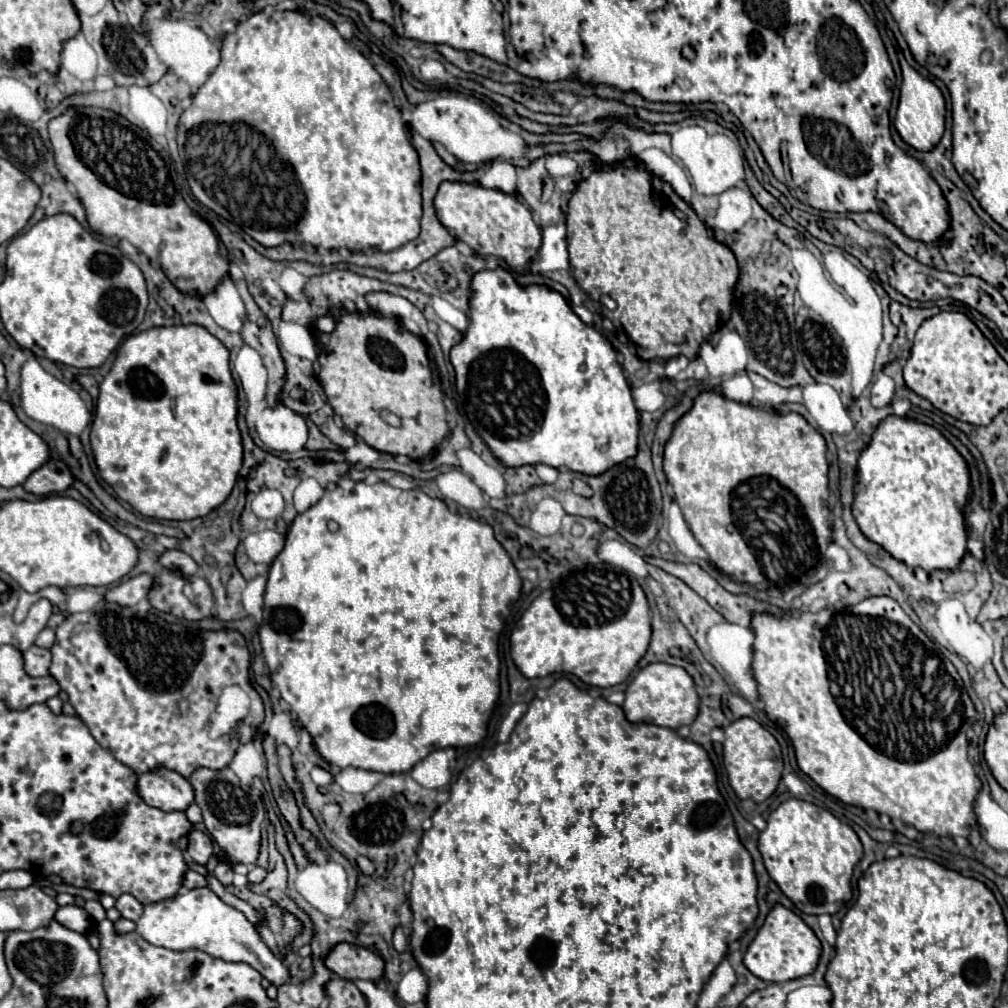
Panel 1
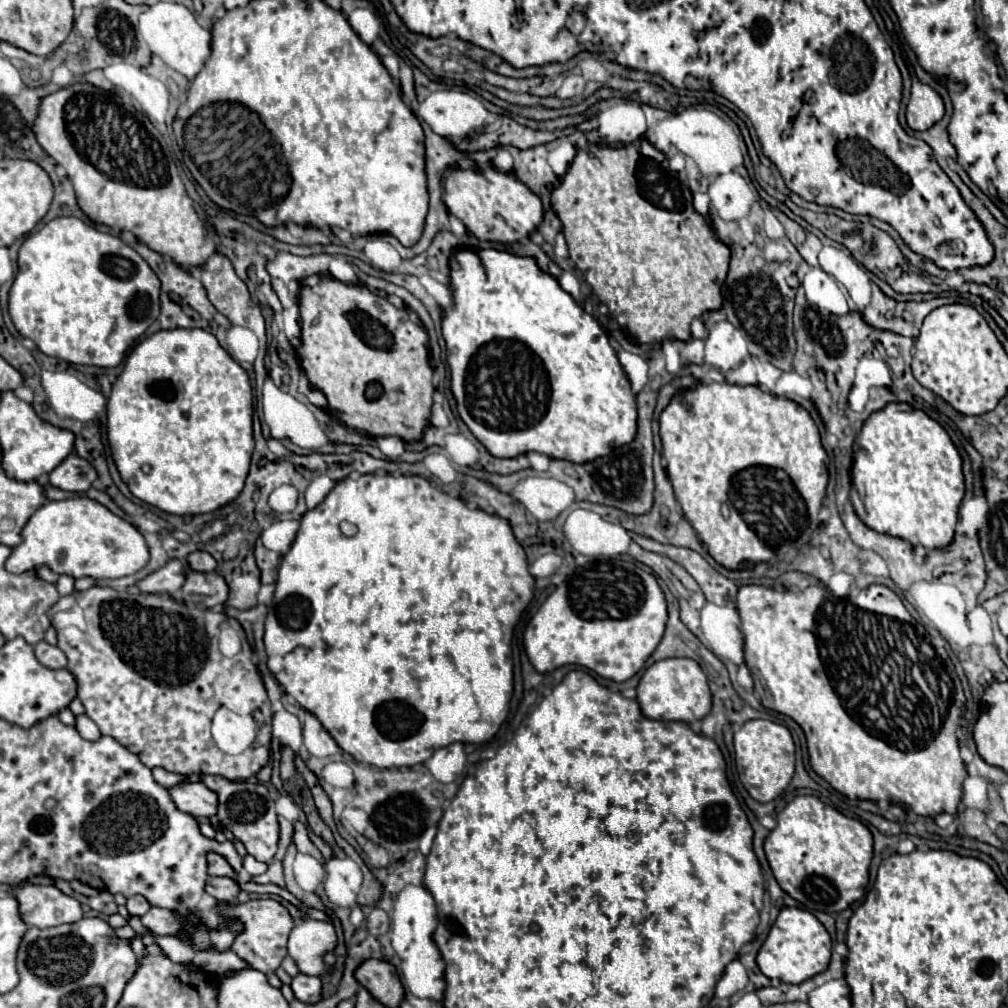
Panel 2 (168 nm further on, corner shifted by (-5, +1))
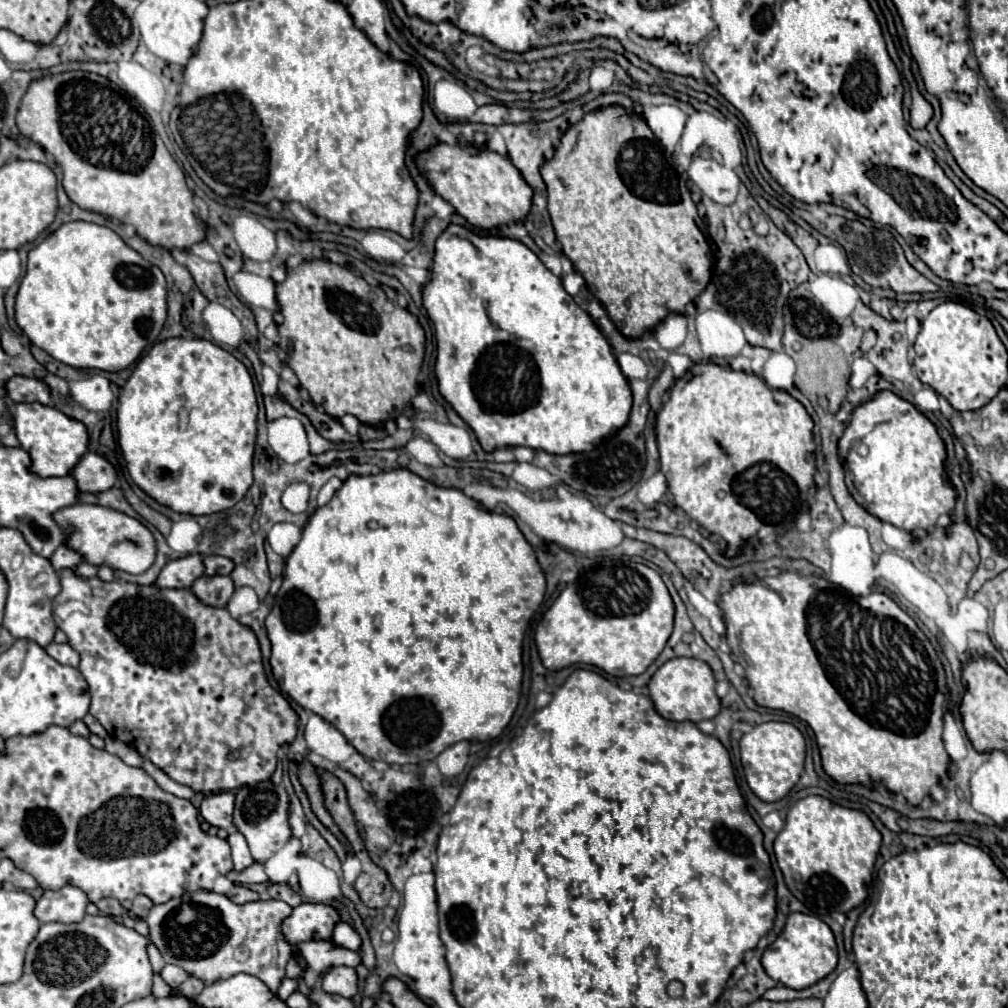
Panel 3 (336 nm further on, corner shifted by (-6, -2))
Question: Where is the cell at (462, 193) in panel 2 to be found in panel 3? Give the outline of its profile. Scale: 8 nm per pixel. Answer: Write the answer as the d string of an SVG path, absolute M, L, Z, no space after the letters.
M438 143L434 149L418 155L416 163L434 191L446 199L472 227L490 231L500 225L524 221L530 213L534 195L530 185L508 159L490 149L464 147L462 143L454 147Z

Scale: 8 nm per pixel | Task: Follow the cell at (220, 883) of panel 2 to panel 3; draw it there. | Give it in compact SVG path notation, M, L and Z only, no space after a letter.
M234 885L234 887L230 889L230 893L228 893L228 899L234 901L234 903L248 903L248 901L258 901L260 895L254 893L254 891L250 891L250 889L244 887L244 885Z

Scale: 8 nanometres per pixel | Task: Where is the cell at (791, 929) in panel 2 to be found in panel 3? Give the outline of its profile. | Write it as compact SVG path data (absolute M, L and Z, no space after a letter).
M792 913L786 919L782 933L762 955L764 971L774 981L780 981L790 989L806 989L818 983L836 967L836 961L838 961L838 949L836 949L834 933L824 921L806 913Z

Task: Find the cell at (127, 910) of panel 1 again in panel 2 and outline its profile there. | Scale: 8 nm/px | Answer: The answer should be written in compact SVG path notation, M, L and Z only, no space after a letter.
M131 896L131 898L127 900L127 910L129 910L133 916L143 916L149 908L151 908L151 904L149 904L143 896Z

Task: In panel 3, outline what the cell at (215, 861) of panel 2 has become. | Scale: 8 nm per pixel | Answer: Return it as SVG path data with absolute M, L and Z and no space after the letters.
M254 863L250 869L244 869L244 871L230 871L226 873L226 877L232 881L232 883L242 883L242 885L248 885L248 883L264 883L268 881L262 865Z

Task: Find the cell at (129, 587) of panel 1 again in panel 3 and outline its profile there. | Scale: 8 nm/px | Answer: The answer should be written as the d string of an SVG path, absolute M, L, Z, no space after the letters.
M188 555L182 559L174 559L166 563L156 579L156 587L160 589L190 589L190 585L204 575L204 565L200 555Z

